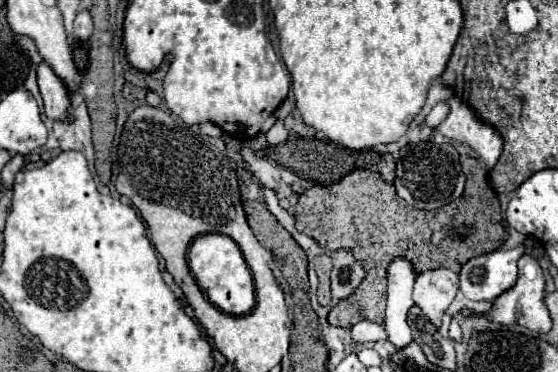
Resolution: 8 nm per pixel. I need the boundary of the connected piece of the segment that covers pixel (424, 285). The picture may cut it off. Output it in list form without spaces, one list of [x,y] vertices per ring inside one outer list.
[[[447,267],[423,271],[413,289],[413,301],[431,319],[433,325],[441,325],[441,315],[455,299],[459,289],[459,275]]]

